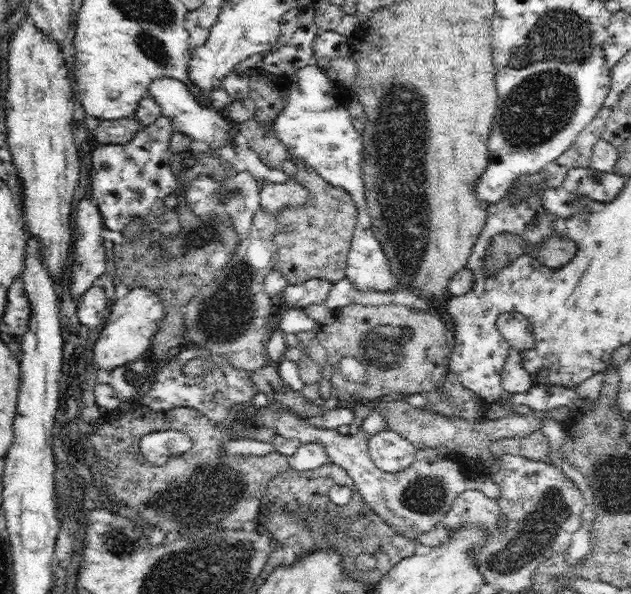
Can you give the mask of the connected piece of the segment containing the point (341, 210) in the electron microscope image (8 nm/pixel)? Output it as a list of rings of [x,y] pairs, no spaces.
[[[293,159],[293,162],[296,165],[296,173],[290,178],[308,191],[308,198],[300,205],[279,209],[275,215],[278,222],[278,229],[275,231],[274,239],[277,249],[277,265],[275,269],[282,272],[282,275],[290,285],[301,284],[305,280],[312,278],[327,279],[332,283],[340,281],[345,277],[349,247],[357,224],[356,202],[352,200],[352,196],[344,188],[334,189],[334,187],[330,187],[325,182],[325,179],[322,179],[316,174],[316,171],[302,163],[301,159]]]

